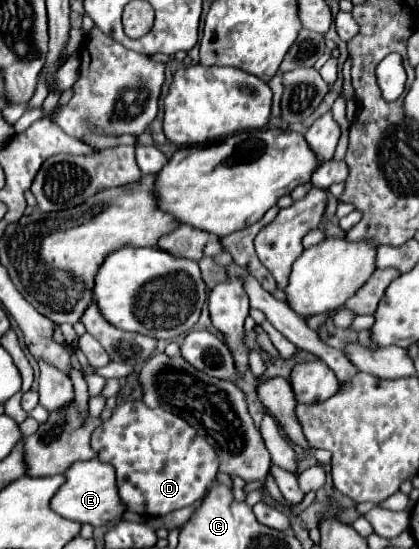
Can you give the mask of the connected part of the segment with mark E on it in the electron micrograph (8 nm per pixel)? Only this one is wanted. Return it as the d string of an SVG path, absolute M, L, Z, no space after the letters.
M99 459L91 461L79 461L73 463L65 473L65 483L59 487L59 491L51 499L51 511L57 515L63 515L65 519L77 521L77 523L91 523L93 527L105 525L111 519L121 519L125 513L125 505L121 503L117 495L115 485L115 469L107 463L101 463Z

